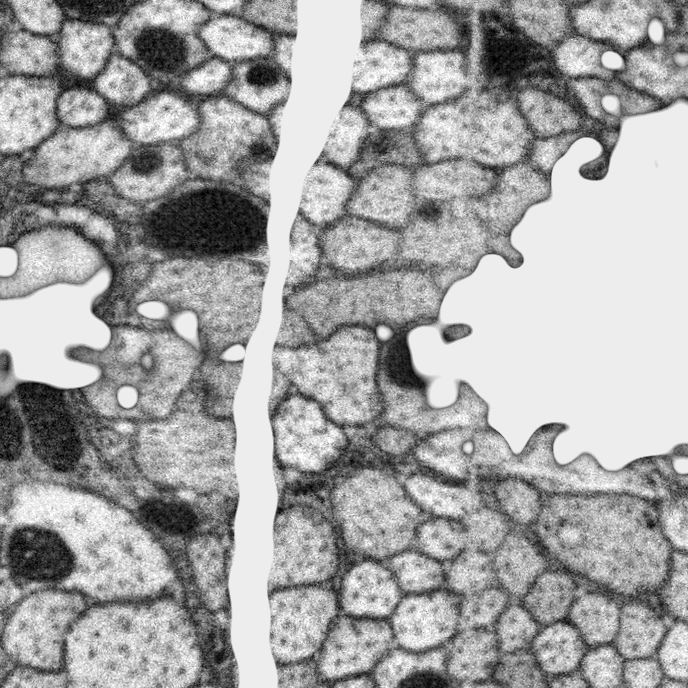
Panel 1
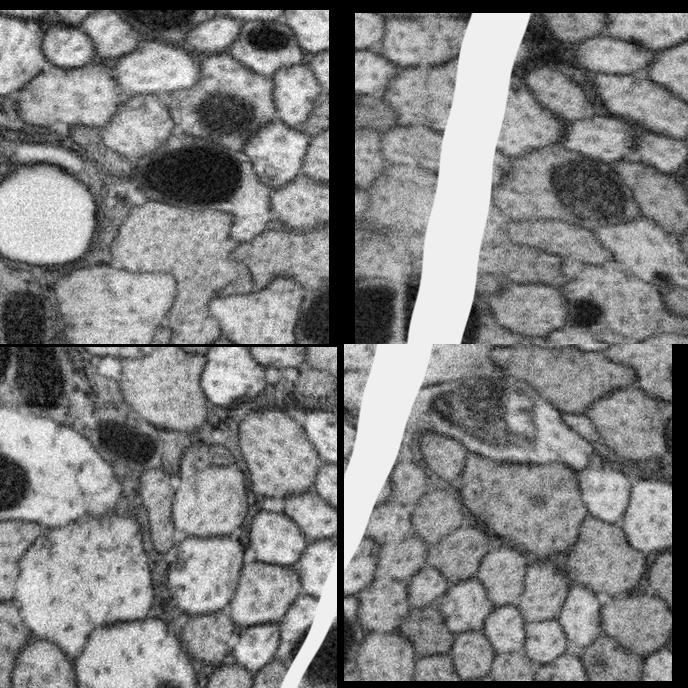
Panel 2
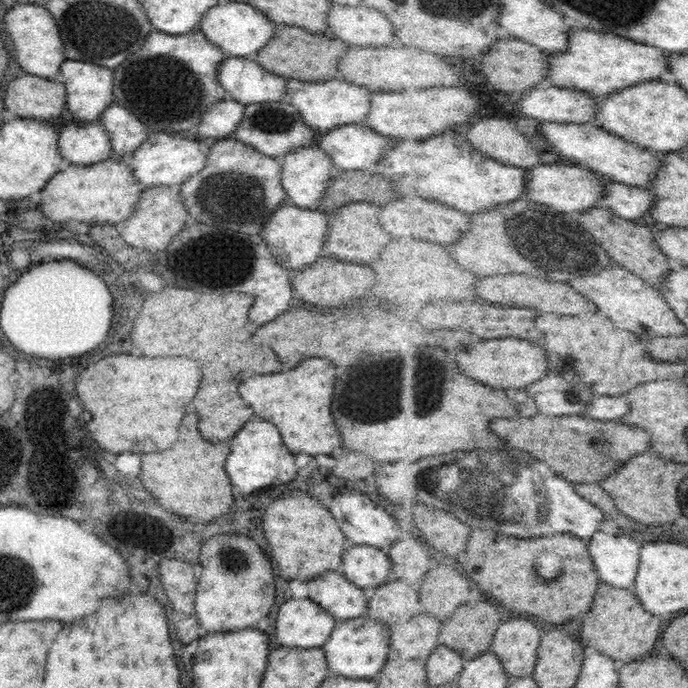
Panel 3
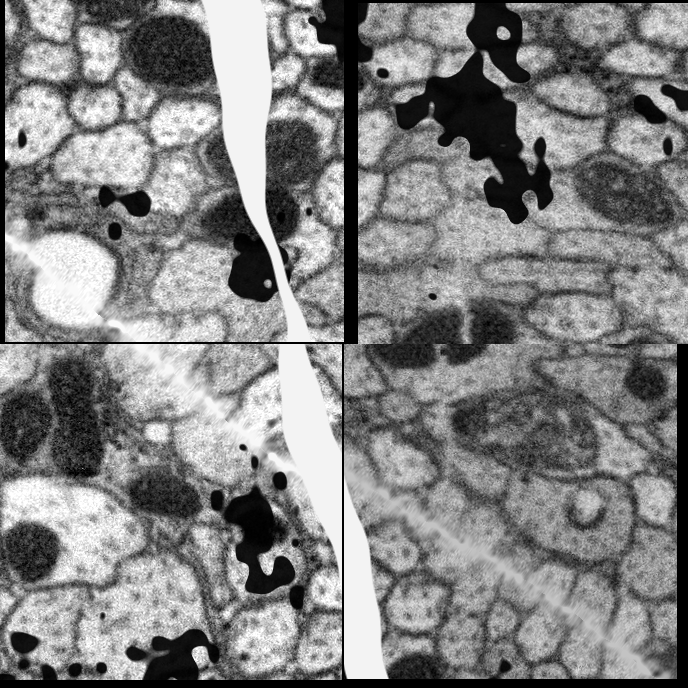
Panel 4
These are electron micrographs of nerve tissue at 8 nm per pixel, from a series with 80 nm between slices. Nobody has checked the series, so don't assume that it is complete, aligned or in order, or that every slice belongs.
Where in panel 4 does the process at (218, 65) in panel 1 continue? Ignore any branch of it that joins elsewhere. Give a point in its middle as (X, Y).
(288, 70)

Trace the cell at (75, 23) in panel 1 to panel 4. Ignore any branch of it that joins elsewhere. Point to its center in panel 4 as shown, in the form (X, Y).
(99, 46)

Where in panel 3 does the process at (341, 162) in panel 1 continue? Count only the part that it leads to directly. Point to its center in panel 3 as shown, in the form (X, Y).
(306, 173)

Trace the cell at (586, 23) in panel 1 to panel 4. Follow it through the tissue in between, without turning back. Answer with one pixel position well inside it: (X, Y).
(680, 18)

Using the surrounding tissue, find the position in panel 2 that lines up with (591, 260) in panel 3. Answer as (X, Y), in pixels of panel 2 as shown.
(628, 211)

